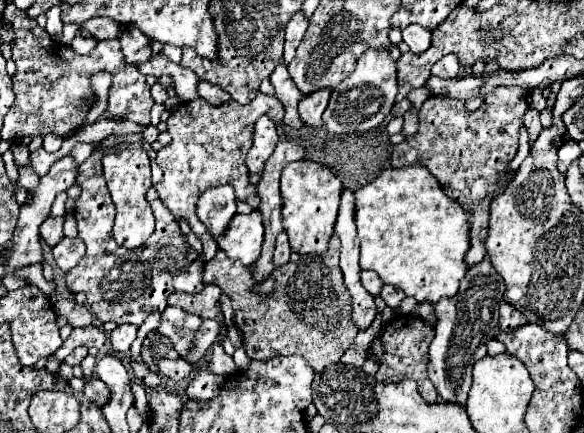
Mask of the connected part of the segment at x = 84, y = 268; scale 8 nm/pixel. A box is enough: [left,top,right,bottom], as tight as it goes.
[65,150,205,326]

